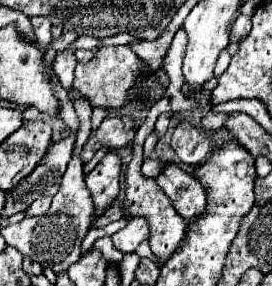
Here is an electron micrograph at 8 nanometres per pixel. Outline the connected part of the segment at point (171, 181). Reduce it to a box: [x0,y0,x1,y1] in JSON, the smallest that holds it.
[156,162,206,226]

